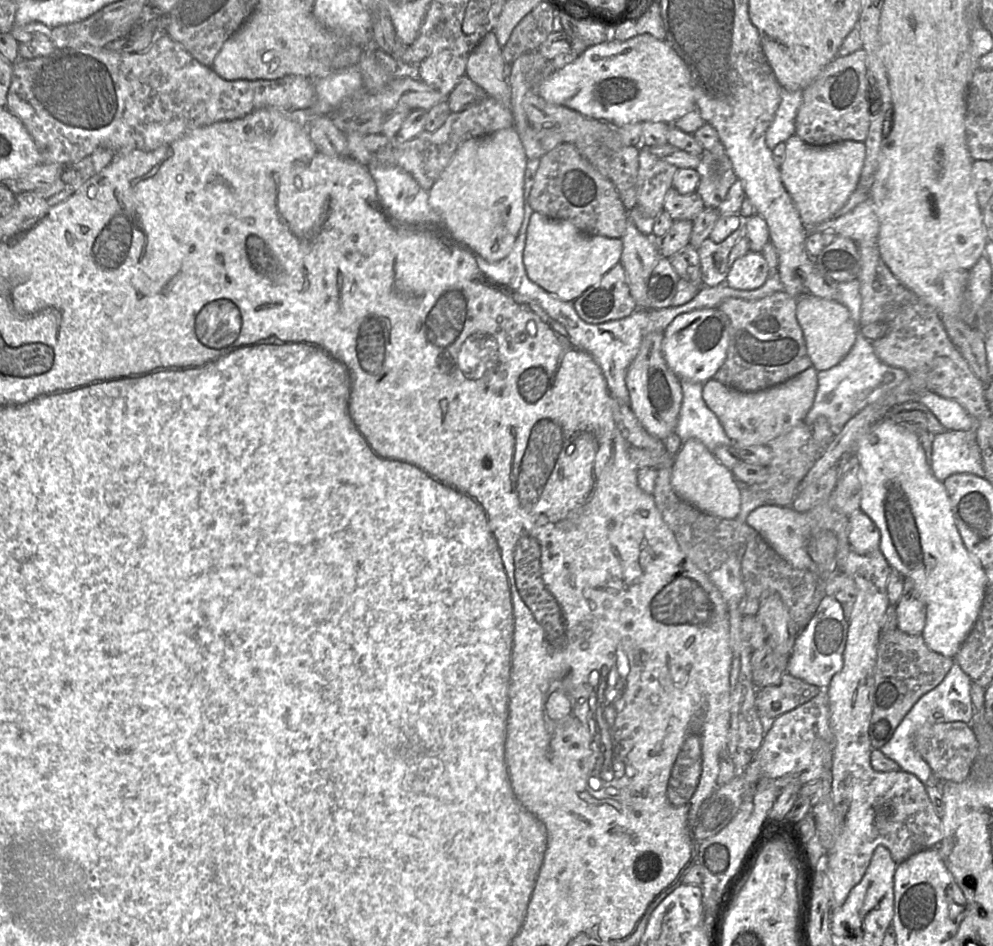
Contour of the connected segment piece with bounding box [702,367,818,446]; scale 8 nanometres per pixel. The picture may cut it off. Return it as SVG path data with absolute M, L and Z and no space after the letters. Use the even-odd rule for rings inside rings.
M809 367L779 385L757 392L740 392L712 378L703 383L702 398L734 443L766 446L804 421L815 400L817 375L818 371Z

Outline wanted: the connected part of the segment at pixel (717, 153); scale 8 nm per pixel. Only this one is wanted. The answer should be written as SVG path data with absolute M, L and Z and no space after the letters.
M718 143L711 150L704 150L695 170L699 174L696 192L701 196L705 207L717 209L737 180L723 144Z

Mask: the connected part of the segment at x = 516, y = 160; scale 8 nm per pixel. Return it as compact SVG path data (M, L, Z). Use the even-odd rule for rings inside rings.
M516 128L501 129L462 143L429 190L428 203L440 214L447 235L494 263L512 250L524 217L527 157Z

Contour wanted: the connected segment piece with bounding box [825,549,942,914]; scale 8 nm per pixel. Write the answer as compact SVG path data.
M880 549L865 555L859 555L851 550L840 571L854 580L858 594L848 621L843 666L826 688L829 698L830 727L834 735L830 782L832 799L839 818L839 834L834 846L827 851L825 863L825 873L831 886L831 914L833 910L844 904L851 889L862 880L876 847L880 845L886 847L893 860L899 864L920 851L937 847L942 838L942 822L933 808L925 784L914 774L902 770L878 772L873 769L870 761L873 749L868 735L872 713L871 689L880 630L890 605L886 589L890 571L891 567Z

